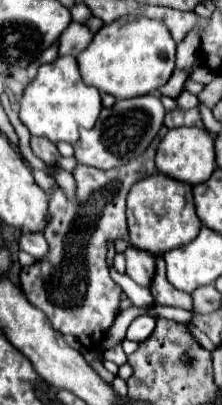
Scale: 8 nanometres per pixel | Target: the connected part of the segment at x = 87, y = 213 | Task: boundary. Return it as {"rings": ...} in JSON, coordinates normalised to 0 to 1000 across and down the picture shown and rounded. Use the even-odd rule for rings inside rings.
{"rings":[[[784,269],[748,279],[739,309],[676,363],[559,412],[450,422],[387,407],[342,407],[324,422],[342,442],[342,486],[306,491],[297,477],[252,462],[216,496],[216,546],[198,585],[216,595],[216,625],[153,654],[99,659],[90,709],[126,743],[189,763],[225,788],[234,807],[279,827],[333,827],[405,867],[441,867],[468,822],[514,798],[541,768],[550,714],[505,694],[477,659],[486,595],[577,590],[568,560],[568,481],[586,462],[703,427],[694,383],[730,338],[784,314],[910,314],[892,269]]]}

